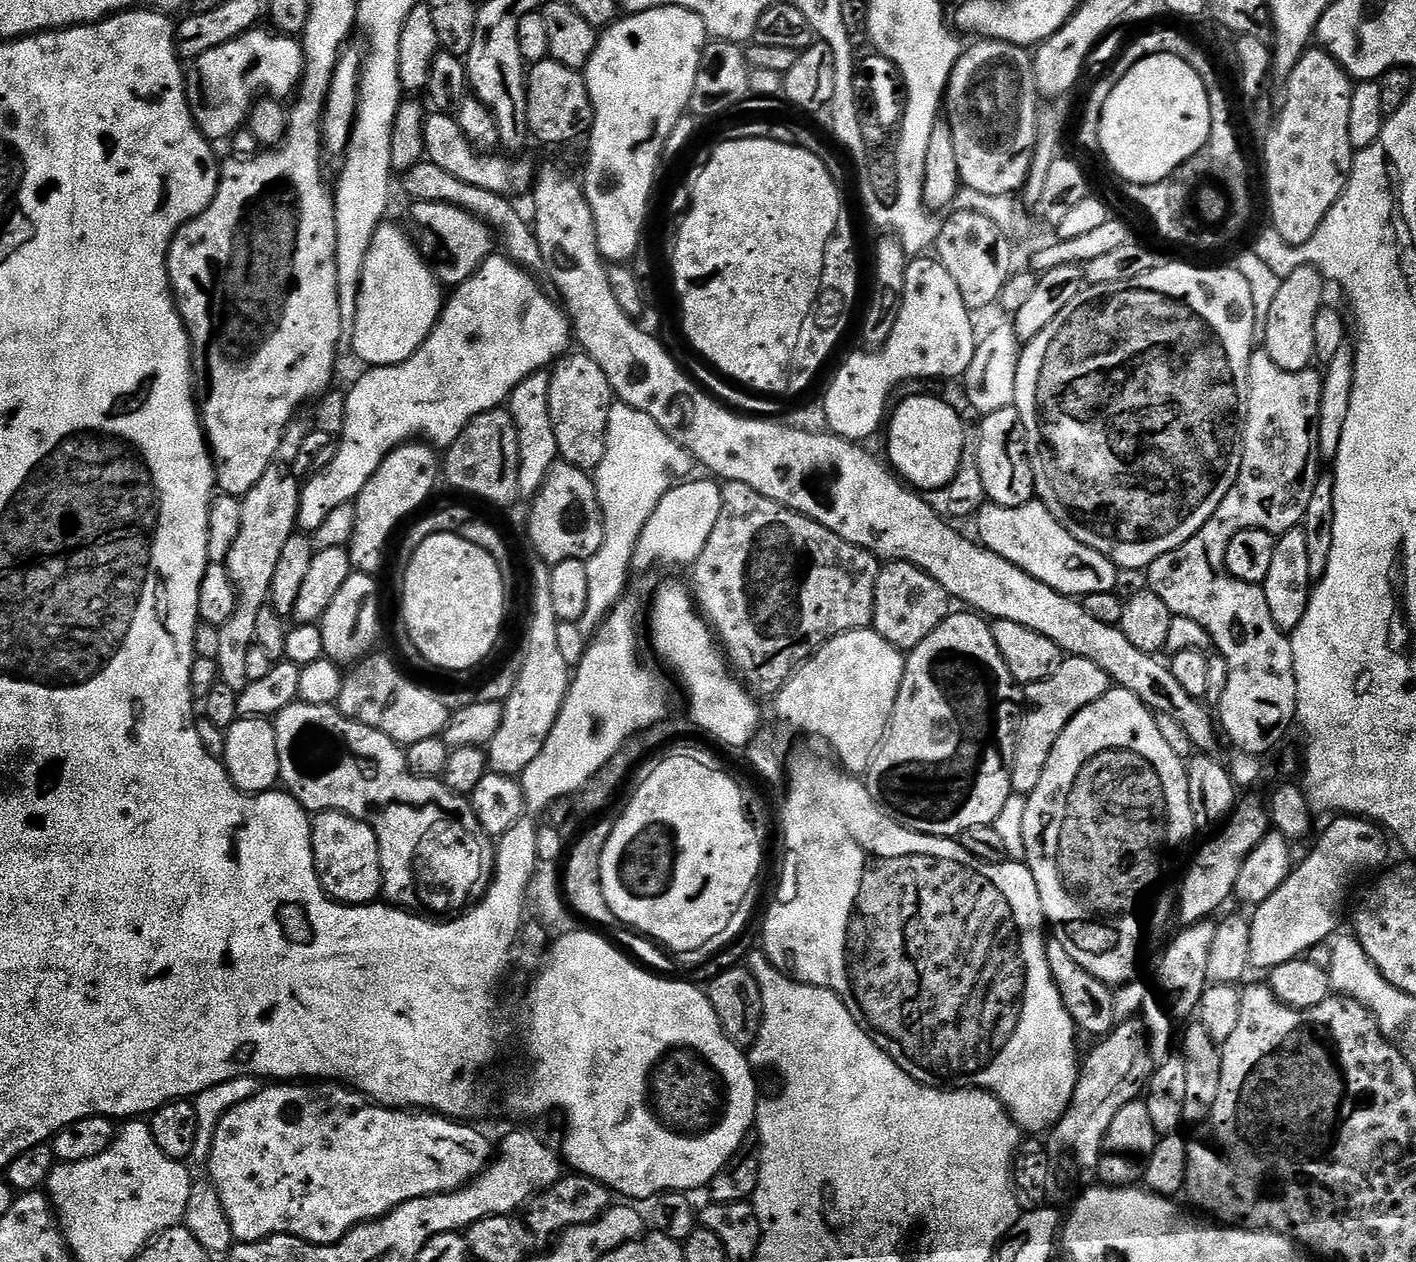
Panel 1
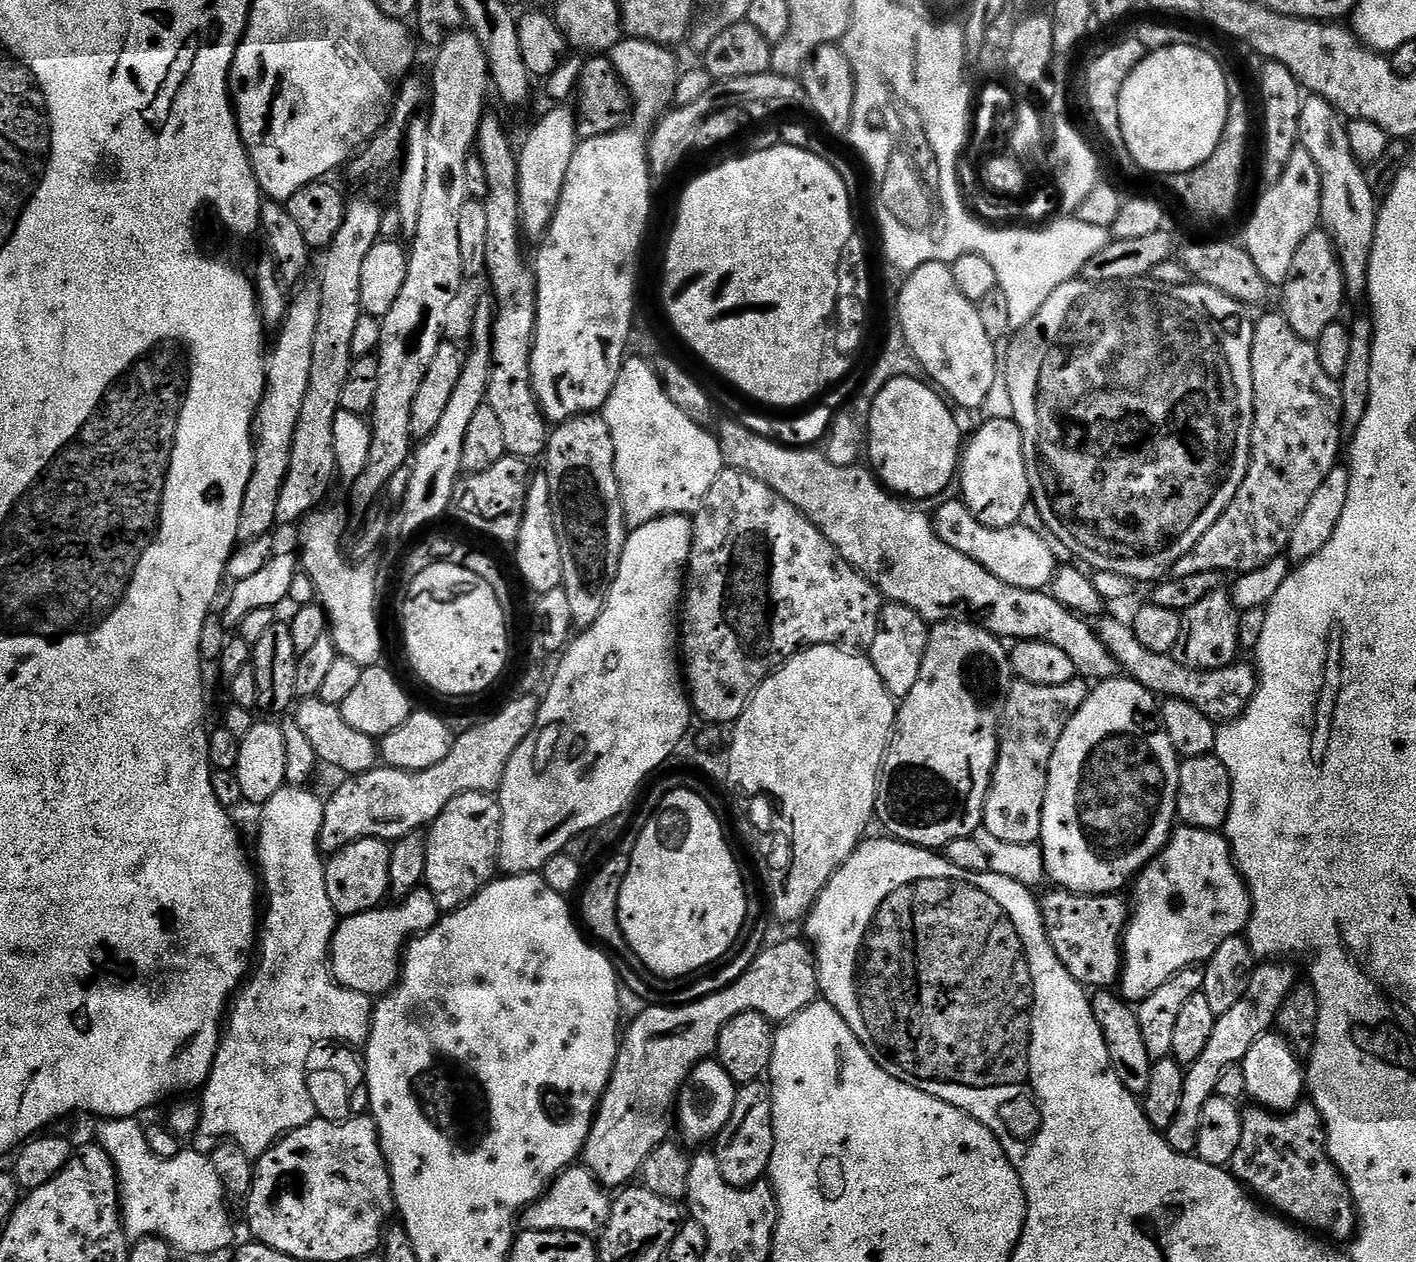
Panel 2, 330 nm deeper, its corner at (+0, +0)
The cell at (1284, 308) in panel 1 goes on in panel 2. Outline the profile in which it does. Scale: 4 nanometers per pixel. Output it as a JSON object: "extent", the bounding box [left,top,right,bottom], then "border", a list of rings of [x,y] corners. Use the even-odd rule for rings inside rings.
{"extent":[1282,230,1346,342],"border":[[[1323,230],[1311,232],[1306,242],[1298,246],[1298,254],[1294,254],[1294,262],[1290,266],[1287,282],[1282,285],[1282,292],[1284,292],[1282,315],[1288,319],[1290,326],[1294,326],[1294,334],[1302,338],[1315,342],[1322,334],[1322,330],[1326,330],[1326,326],[1335,324],[1341,319],[1340,311],[1344,308],[1344,300],[1346,301],[1344,275],[1340,260],[1336,256],[1336,247],[1333,246],[1332,237],[1327,232]]]}

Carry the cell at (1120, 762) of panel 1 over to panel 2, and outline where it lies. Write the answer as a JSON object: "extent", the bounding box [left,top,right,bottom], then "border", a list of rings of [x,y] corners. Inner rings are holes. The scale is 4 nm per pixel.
{"extent":[1039,678,1181,896],"border":[[[1113,678],[1099,681],[1089,691],[1086,702],[1070,718],[1066,730],[1062,730],[1062,738],[1058,738],[1058,746],[1054,746],[1054,754],[1050,758],[1050,770],[1048,771],[1048,785],[1046,786],[1046,798],[1042,806],[1042,830],[1040,831],[1039,845],[1046,858],[1047,879],[1053,880],[1056,888],[1064,888],[1067,892],[1081,892],[1091,896],[1106,896],[1119,893],[1133,883],[1140,871],[1156,858],[1168,844],[1168,838],[1174,831],[1177,823],[1176,799],[1178,798],[1178,774],[1180,773],[1181,757],[1176,755],[1174,746],[1170,742],[1170,734],[1166,734],[1164,723],[1160,720],[1158,700],[1151,692],[1147,692],[1143,686],[1131,678]]]}

